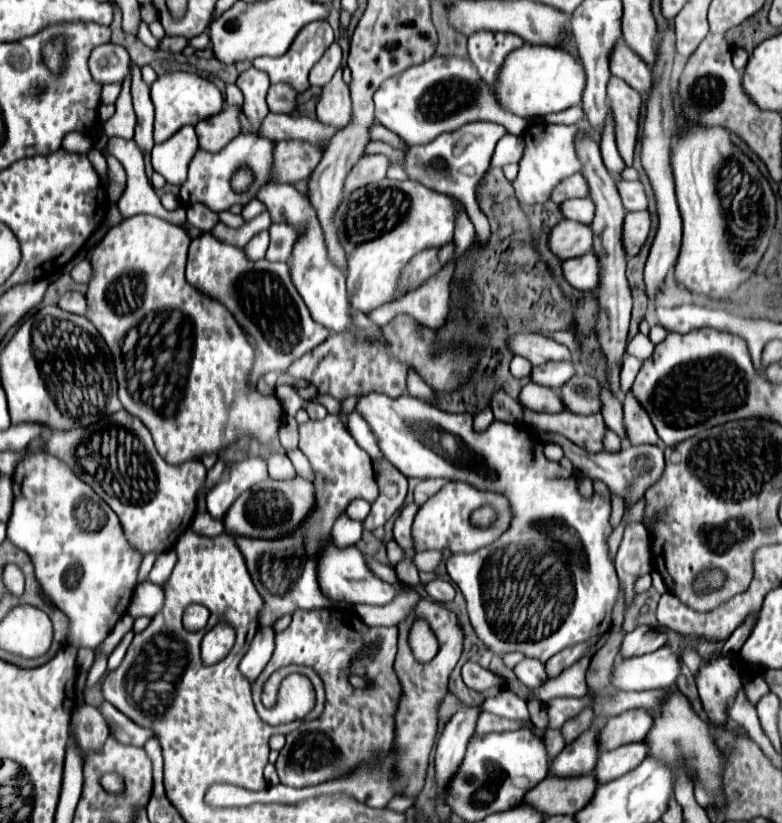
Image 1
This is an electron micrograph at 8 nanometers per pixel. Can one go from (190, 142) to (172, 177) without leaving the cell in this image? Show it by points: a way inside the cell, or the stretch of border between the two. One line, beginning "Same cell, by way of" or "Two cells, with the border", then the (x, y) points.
Same cell, by way of (179, 160)

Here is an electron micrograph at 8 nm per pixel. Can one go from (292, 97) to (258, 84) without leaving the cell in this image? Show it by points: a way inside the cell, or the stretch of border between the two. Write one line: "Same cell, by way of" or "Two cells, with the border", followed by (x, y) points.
Two cells, with the border (270, 113), (269, 106), (267, 106), (266, 102), (266, 96), (271, 84)

